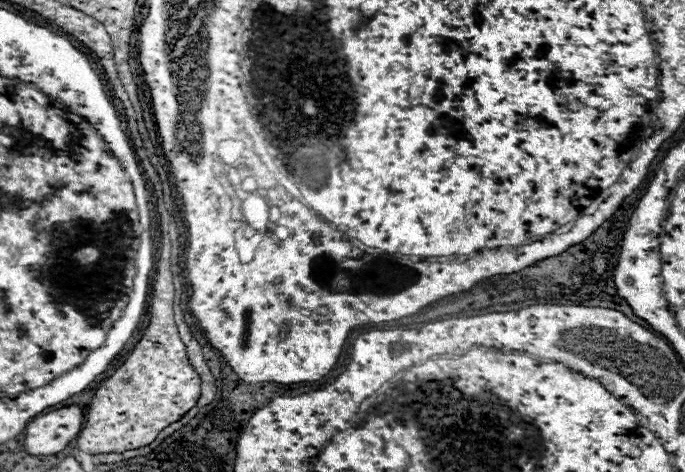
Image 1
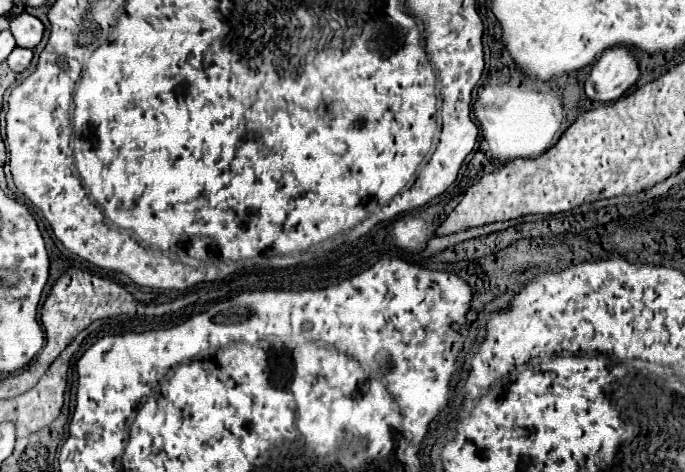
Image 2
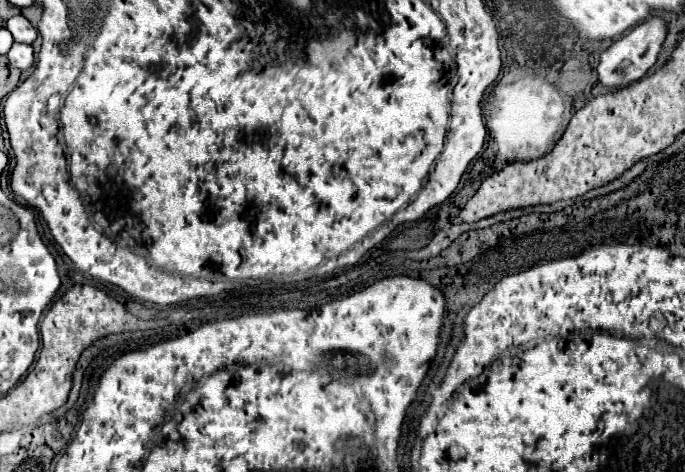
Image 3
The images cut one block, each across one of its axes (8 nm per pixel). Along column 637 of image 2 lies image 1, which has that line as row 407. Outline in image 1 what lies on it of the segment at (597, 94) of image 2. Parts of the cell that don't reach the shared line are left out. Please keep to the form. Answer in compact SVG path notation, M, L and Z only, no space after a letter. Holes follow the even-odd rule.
M64 406L36 416L26 428L24 448L34 456L58 454L78 436L82 422L84 414L78 406Z

